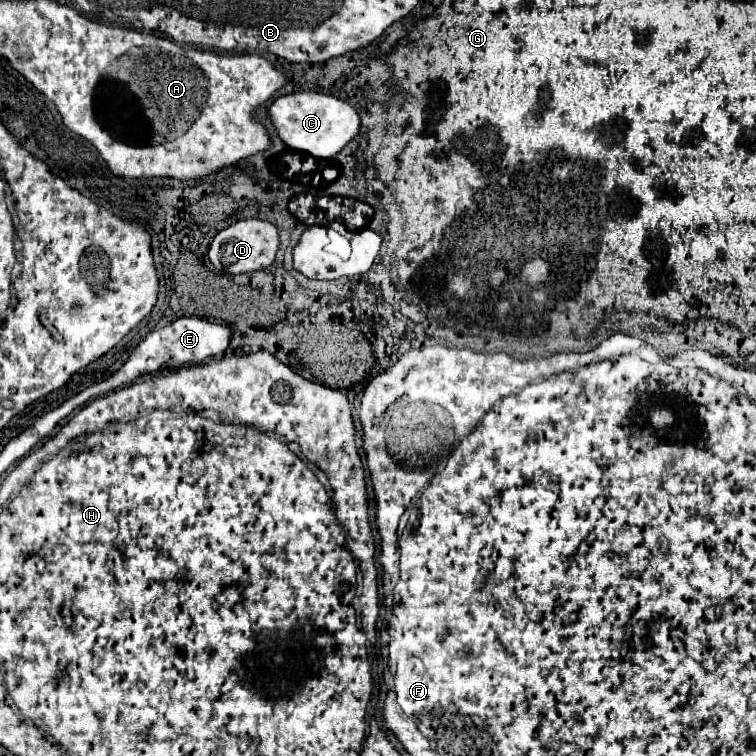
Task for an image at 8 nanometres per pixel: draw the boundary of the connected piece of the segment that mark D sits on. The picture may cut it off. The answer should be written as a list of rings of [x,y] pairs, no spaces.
[[[241,219],[225,229],[221,229],[211,245],[209,245],[209,259],[215,265],[217,271],[223,273],[251,273],[251,271],[261,271],[265,267],[269,267],[275,259],[279,247],[279,235],[277,235],[277,227],[269,221],[263,219]]]

